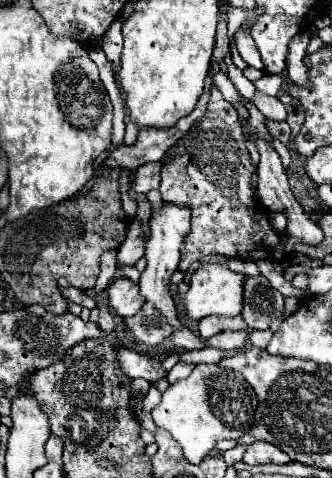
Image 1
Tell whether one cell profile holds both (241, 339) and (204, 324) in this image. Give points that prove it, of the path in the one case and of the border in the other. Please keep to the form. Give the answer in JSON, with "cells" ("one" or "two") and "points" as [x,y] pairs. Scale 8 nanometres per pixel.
{"cells":"two","points":[[207,340],[213,337],[213,335],[217,335],[217,333],[222,333],[223,331],[248,330]]}

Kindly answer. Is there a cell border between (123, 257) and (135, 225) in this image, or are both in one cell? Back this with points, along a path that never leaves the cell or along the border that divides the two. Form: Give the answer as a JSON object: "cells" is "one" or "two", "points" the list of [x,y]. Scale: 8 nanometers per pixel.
{"cells":"one","points":[[132,241]]}

